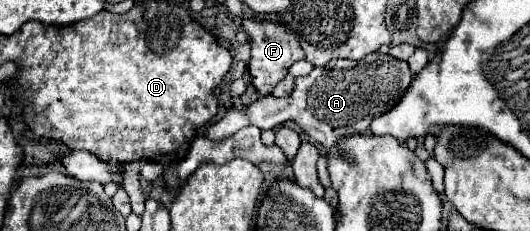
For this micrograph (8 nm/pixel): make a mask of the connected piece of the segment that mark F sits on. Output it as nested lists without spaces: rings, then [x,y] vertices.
[[[244,19],[242,21],[242,29],[252,39],[252,43],[250,43],[252,45],[252,57],[250,57],[250,63],[248,63],[248,73],[250,73],[252,85],[256,87],[256,91],[260,95],[270,95],[274,85],[286,77],[290,65],[294,61],[304,59],[304,51],[298,45],[296,35],[290,29],[286,29],[284,25],[278,25],[278,23],[272,23],[272,21]]]

